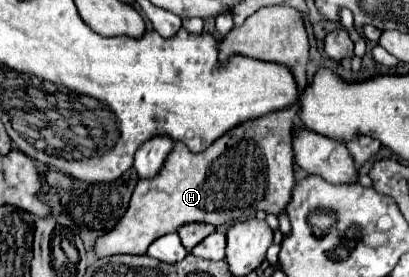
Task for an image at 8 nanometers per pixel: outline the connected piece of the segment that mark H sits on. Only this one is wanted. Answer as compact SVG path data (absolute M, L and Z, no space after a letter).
M298 105L280 109L276 113L268 113L250 121L244 121L236 125L232 131L222 135L220 139L214 141L208 149L202 153L192 153L188 147L180 141L174 143L174 149L168 153L160 173L152 179L140 179L134 195L130 199L130 207L122 221L116 225L112 233L106 237L100 237L94 245L96 257L108 257L108 255L118 255L118 253L132 253L132 255L144 255L148 245L156 241L158 237L178 231L182 225L188 223L212 223L212 225L224 225L224 223L236 223L242 217L250 219L258 209L264 209L266 213L280 215L288 201L290 201L290 191L294 185L294 153L292 153L292 121L294 115L298 113Z

